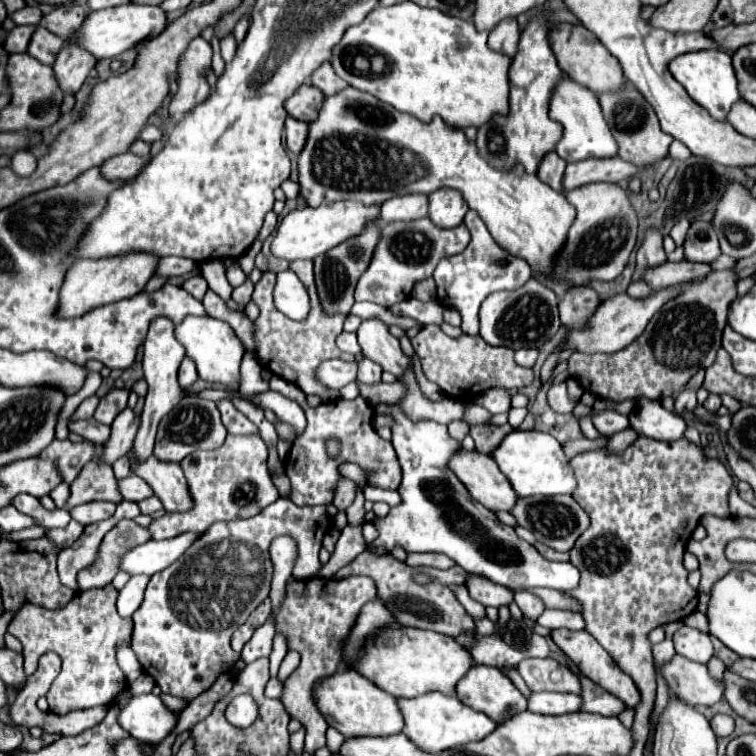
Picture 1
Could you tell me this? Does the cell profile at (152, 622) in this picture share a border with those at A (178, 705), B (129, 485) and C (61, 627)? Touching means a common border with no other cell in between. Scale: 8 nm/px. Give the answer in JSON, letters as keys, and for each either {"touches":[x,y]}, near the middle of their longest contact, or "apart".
{"A":{"touches":[175,696]},"B":"apart","C":{"touches":[133,629]}}

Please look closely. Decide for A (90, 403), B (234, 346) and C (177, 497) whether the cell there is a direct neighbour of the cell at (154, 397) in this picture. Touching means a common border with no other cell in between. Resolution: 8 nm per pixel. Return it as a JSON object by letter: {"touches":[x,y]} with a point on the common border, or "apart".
{"A":"apart","B":{"touches":[179,342]},"C":{"touches":[144,459]}}

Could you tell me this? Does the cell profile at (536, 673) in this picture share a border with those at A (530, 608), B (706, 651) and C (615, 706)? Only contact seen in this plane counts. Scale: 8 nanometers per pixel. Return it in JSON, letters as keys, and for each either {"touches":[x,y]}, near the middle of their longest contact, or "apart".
{"A":"apart","B":"apart","C":{"touches":[581,684]}}

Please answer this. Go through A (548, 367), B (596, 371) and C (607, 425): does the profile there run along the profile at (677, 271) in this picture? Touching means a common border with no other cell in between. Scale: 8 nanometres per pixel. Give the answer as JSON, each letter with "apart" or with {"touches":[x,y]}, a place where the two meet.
{"A":"apart","B":{"touches":[701,278]},"C":"apart"}

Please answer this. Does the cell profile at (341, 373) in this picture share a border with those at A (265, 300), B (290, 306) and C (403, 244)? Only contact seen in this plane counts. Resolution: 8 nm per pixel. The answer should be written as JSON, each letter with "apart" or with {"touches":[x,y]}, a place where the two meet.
{"A":{"touches":[323,362]},"B":"apart","C":"apart"}

